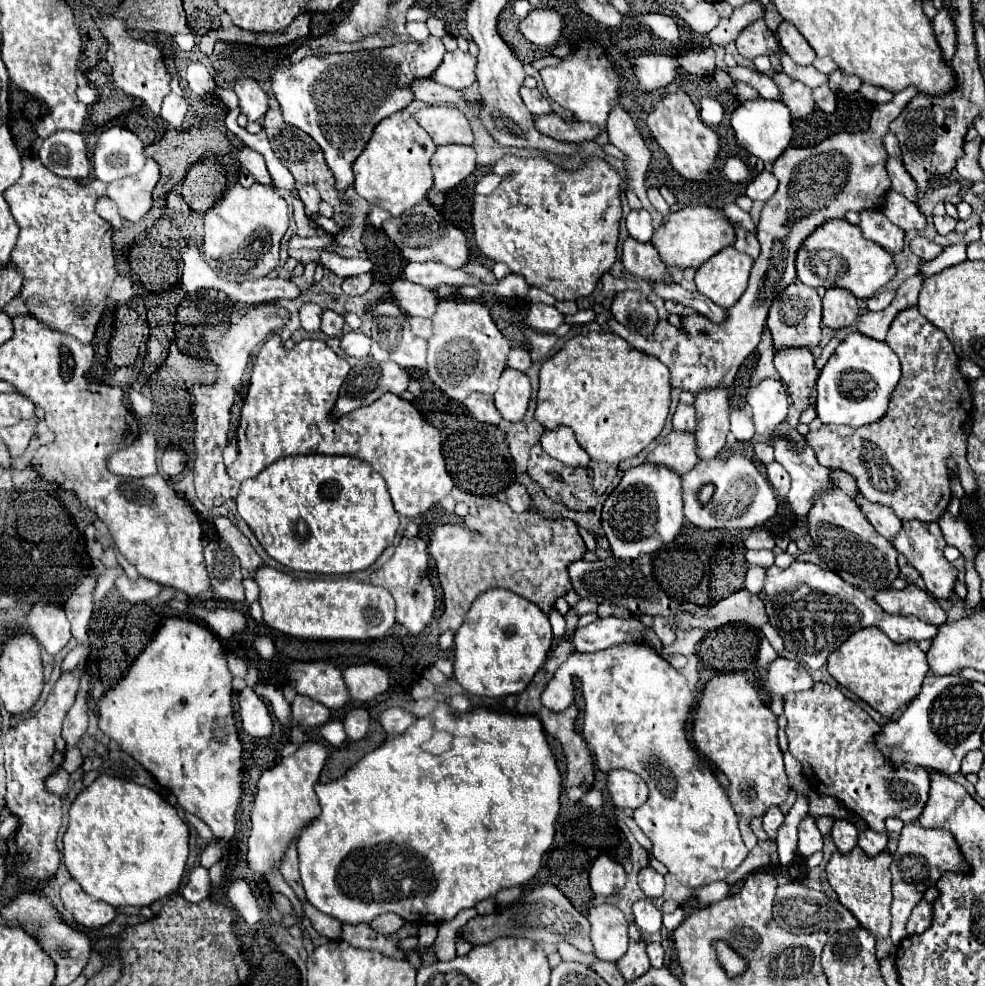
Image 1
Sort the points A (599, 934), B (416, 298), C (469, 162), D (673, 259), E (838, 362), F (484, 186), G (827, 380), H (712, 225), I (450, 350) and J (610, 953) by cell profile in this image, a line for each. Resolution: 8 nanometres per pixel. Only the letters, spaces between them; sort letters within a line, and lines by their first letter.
A J
B
C
D H
E G
F
I

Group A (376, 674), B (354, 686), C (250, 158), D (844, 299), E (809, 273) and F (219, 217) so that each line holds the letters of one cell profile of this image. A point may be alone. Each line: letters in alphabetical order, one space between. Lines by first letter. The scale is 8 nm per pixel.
A B
C
D
E
F

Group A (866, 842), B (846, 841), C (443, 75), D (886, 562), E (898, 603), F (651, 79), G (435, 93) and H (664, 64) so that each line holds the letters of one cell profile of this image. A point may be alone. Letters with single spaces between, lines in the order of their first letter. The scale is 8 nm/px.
A
B
C
D
E
F H
G

